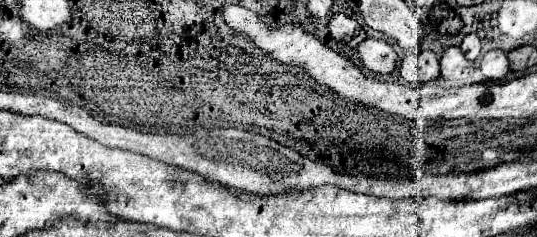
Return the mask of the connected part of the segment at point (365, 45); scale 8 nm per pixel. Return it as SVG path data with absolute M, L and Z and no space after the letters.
M366 37L358 45L358 53L360 53L364 67L374 73L392 73L396 67L398 57L396 57L394 49L390 47L390 43L384 39Z

